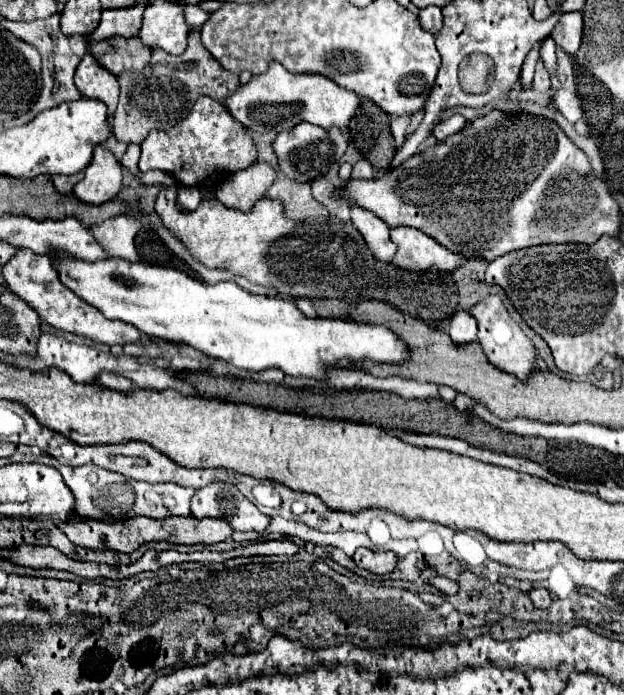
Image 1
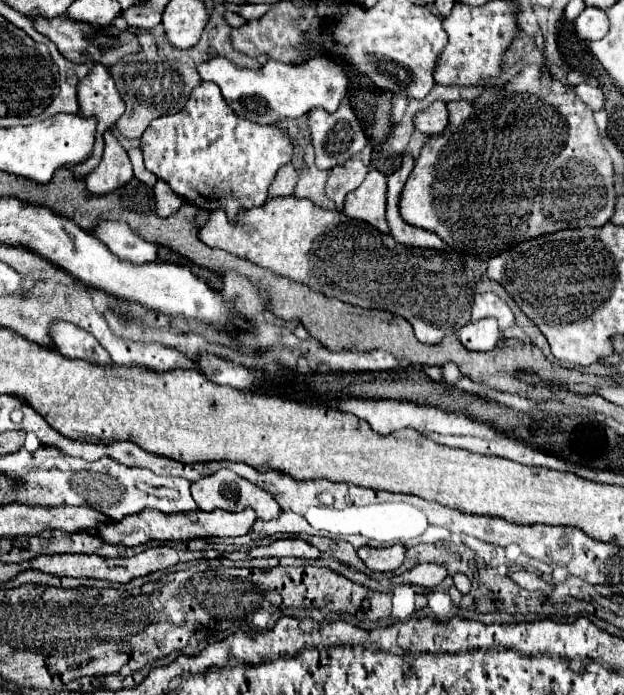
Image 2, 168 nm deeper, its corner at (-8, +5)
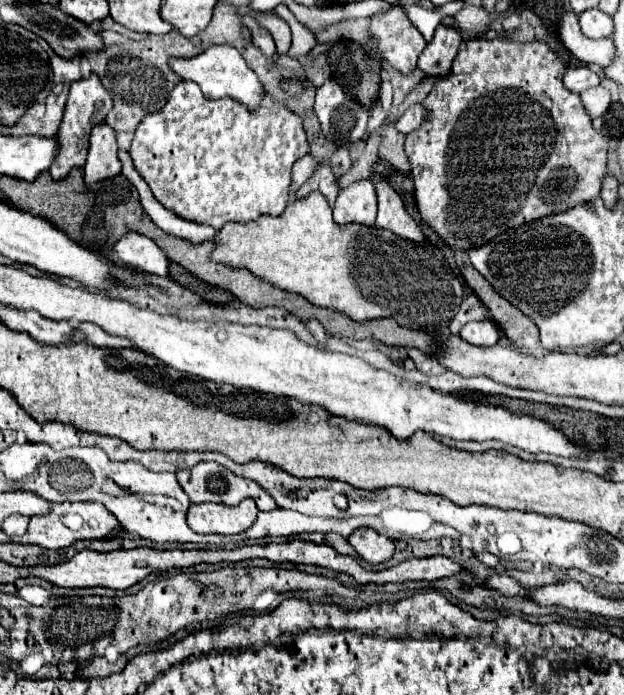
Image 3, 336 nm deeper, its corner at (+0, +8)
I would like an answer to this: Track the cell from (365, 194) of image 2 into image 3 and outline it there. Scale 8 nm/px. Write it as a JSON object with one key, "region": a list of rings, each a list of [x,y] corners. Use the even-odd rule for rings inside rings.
{"region":[[[359,180],[343,188],[333,206],[333,220],[337,224],[373,226],[377,216],[377,196],[371,180]]]}

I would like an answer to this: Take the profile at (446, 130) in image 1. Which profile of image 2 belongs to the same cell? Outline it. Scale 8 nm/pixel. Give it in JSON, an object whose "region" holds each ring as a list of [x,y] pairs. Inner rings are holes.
{"region":[[[435,101],[429,109],[415,117],[415,127],[427,135],[439,135],[449,123],[449,111],[443,101]]]}

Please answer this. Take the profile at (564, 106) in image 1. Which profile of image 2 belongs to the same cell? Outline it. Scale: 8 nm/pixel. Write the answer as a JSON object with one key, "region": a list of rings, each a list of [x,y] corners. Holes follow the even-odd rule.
{"region":[[[577,85],[577,87],[573,87],[573,91],[575,91],[575,95],[579,95],[579,99],[583,99],[583,103],[587,103],[593,111],[601,111],[603,109],[603,103],[605,103],[605,99],[603,99],[603,93],[601,93],[601,89],[599,87],[585,87],[585,85]]]}

